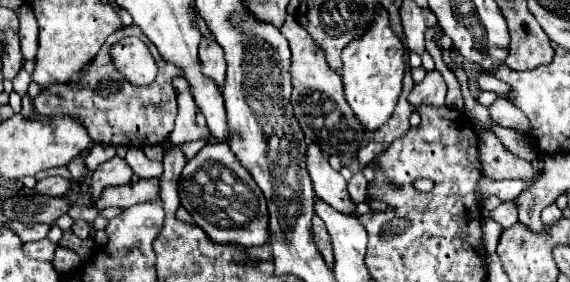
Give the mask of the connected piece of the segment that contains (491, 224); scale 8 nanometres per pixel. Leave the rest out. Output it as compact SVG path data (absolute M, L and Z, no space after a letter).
M483 220L483 244L485 244L485 250L487 254L495 252L497 248L497 242L499 242L499 236L503 232L503 228L500 224L497 224L494 220Z

